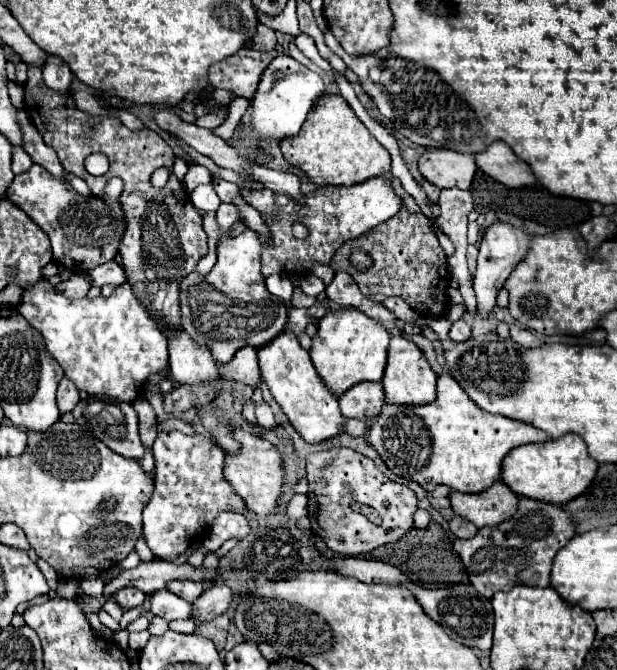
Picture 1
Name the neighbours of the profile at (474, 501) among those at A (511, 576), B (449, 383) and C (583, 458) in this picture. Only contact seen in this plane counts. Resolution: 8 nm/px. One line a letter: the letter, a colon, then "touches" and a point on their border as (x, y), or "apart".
A: touches (504, 519)
B: touches (475, 492)
C: touches (509, 487)

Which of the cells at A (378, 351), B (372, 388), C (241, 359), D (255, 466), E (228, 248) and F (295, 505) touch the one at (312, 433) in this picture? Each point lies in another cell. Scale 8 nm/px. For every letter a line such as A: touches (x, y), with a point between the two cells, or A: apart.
A: touches (321, 376)
B: touches (340, 409)
C: touches (258, 363)
D: apart
E: touches (271, 340)
F: apart

